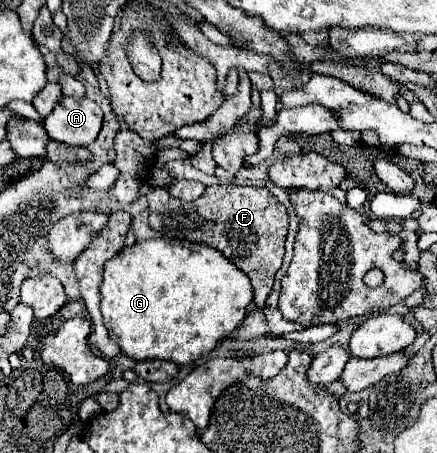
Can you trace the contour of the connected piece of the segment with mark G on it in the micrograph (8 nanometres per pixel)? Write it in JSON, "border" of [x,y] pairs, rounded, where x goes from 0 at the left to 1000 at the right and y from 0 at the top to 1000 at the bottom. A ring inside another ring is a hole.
{"border":[[[378,521],[341,525],[272,552],[259,574],[240,578],[231,623],[231,689],[249,728],[249,746],[277,764],[304,795],[391,795],[400,804],[437,804],[460,781],[487,773],[533,728],[542,728],[579,667],[579,636],[570,614],[542,596],[501,552],[442,539],[423,530],[391,530]]]}

